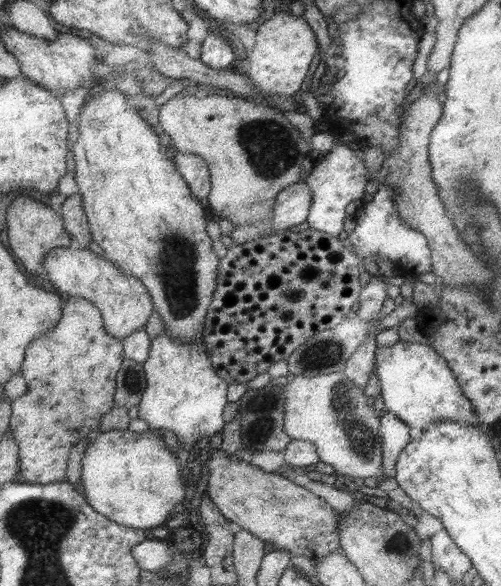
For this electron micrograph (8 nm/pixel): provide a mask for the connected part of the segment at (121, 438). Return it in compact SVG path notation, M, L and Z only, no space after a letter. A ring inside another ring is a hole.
M129 429L101 432L90 442L82 459L82 483L88 502L96 512L118 524L144 529L170 526L170 512L186 492L182 468L166 447L160 430L134 432Z

